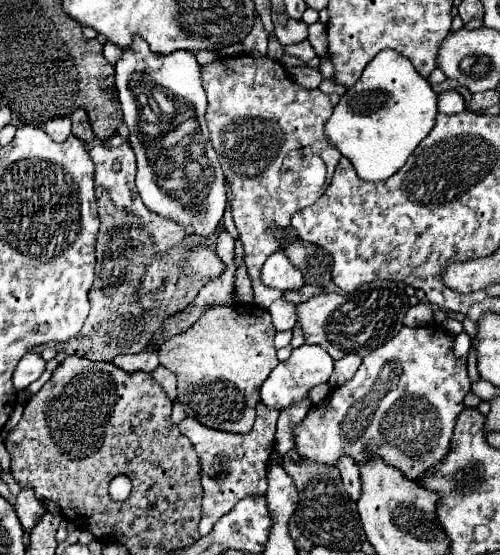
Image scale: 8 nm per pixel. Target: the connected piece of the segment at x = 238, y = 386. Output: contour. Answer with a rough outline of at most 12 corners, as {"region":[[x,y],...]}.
{"region":[[257,304],[207,310],[159,348],[187,416],[249,432],[277,366]]}

